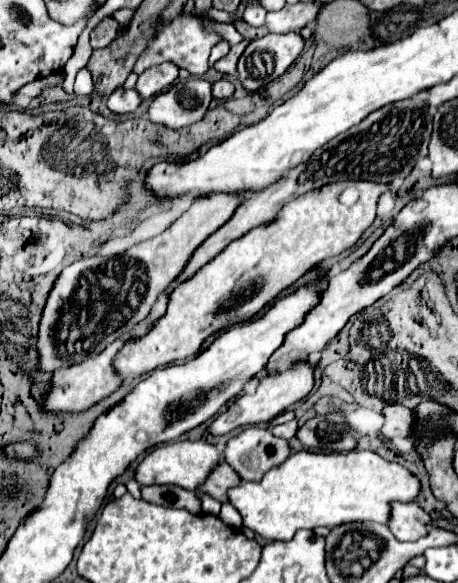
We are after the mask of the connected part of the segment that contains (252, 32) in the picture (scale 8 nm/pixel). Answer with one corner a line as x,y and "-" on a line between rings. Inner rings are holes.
238,19
238,21
234,23
234,27
236,27
246,39
258,39
258,37
264,37
264,35
268,34
266,26
252,27
252,25
248,25
244,19

